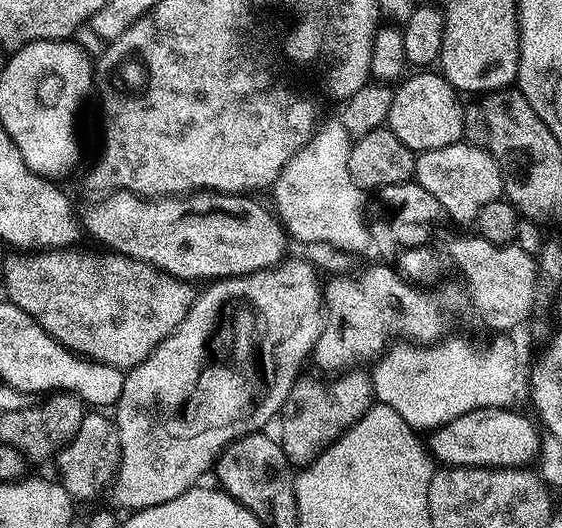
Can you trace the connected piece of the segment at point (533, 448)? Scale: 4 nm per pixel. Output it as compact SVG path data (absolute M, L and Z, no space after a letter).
M501 408L501 409L480 409L474 411L468 411L467 414L460 415L458 419L453 419L452 422L442 425L437 429L433 430L428 437L428 452L435 462L441 463L446 467L453 467L455 469L520 469L529 466L529 461L532 462L539 456L539 446L540 446L540 429L533 420L529 421L522 413L517 413L517 408Z

